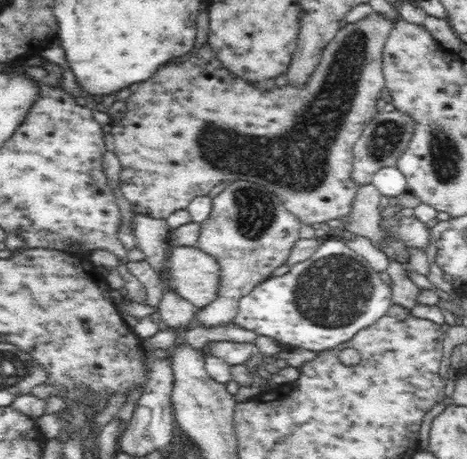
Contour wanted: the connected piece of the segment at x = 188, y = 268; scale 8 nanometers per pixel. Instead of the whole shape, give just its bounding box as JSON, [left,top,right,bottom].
[159,246,220,308]

